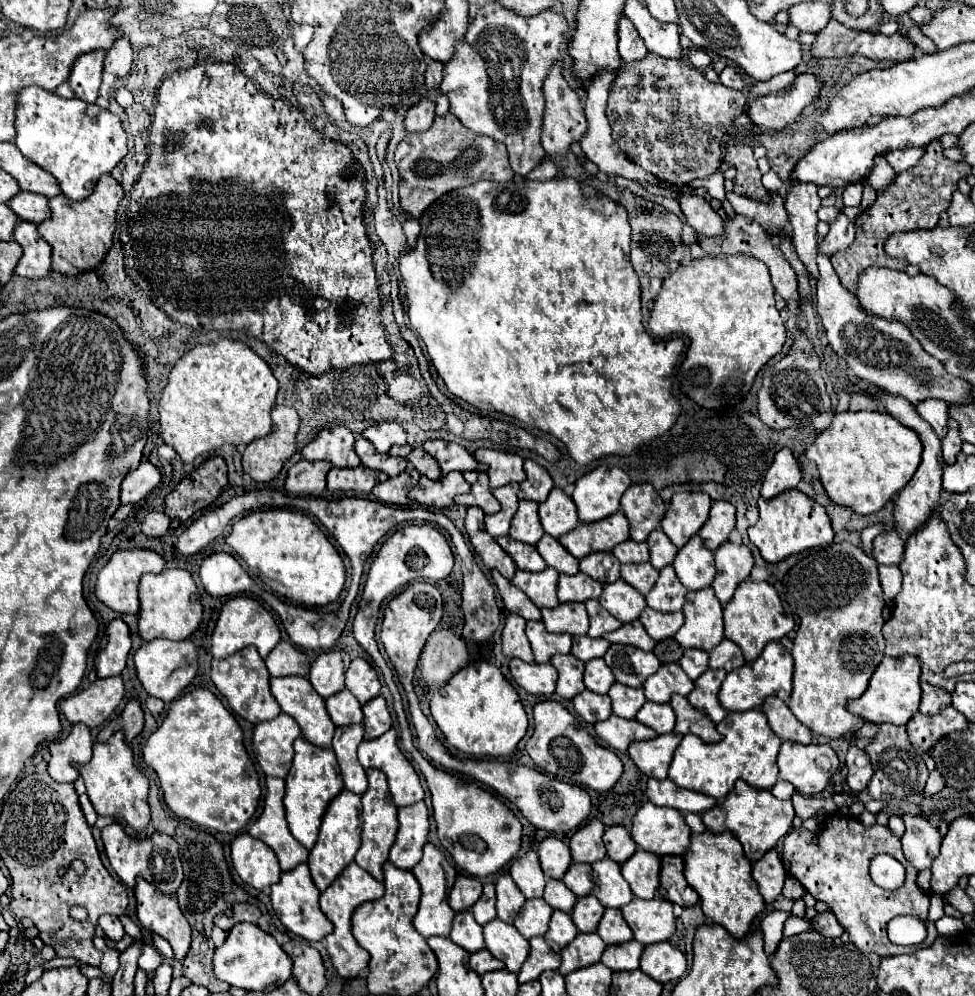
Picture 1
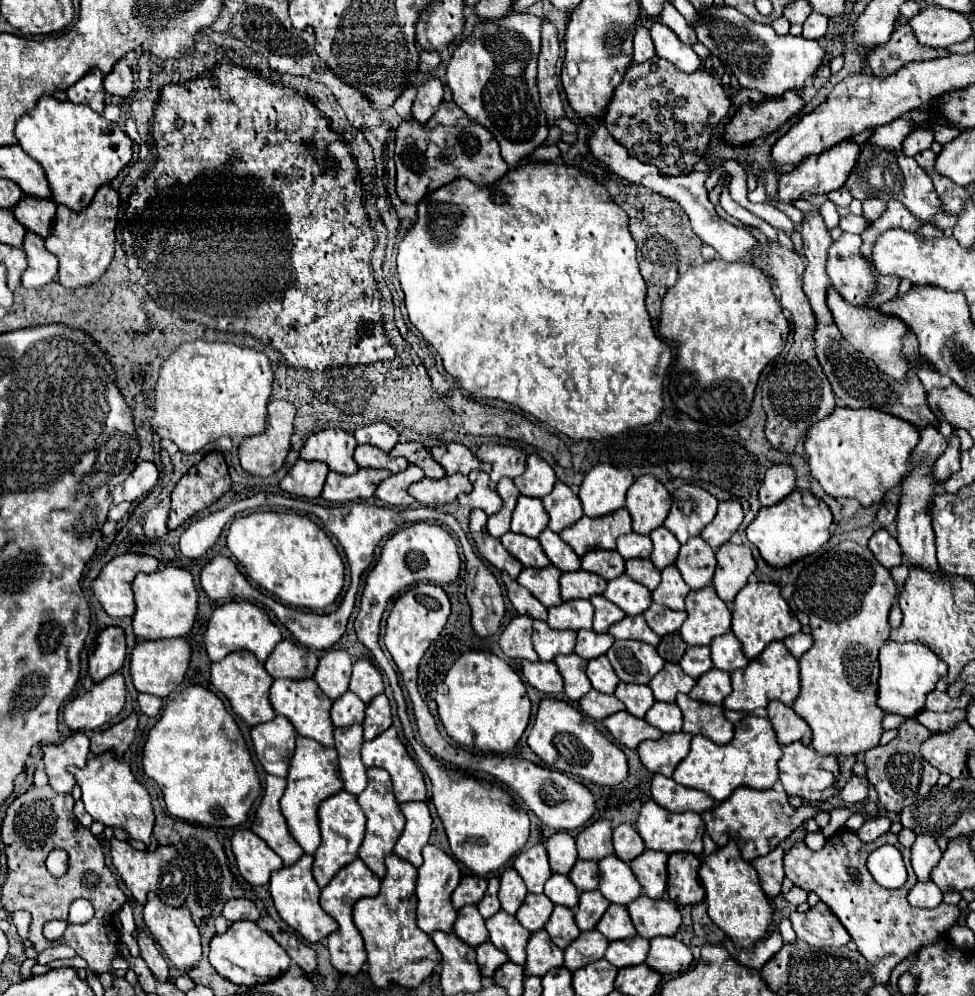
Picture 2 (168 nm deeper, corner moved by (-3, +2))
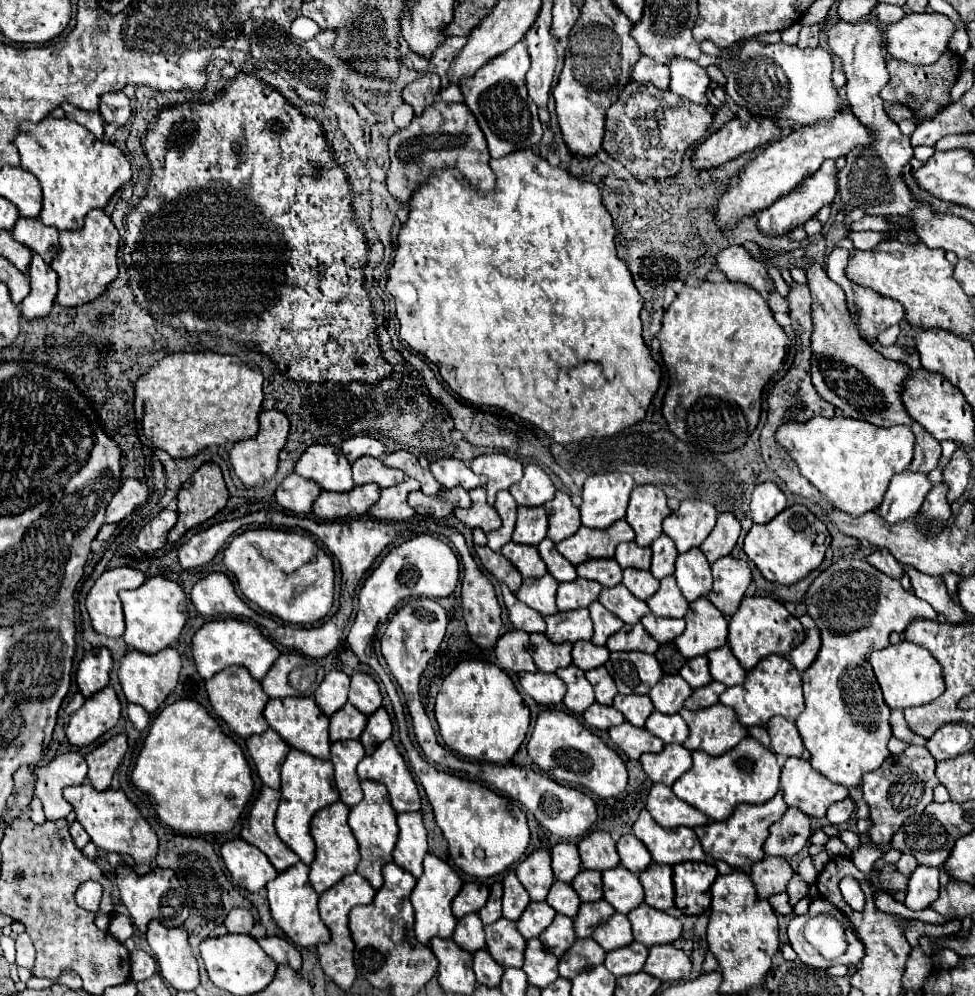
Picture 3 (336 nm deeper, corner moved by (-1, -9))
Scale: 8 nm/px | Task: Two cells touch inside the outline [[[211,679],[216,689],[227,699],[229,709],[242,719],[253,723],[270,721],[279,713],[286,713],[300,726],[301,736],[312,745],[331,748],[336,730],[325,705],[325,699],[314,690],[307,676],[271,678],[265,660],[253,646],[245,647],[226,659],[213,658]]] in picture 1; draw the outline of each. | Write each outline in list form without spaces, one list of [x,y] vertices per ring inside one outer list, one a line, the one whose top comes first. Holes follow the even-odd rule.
[[[253,646],[245,647],[226,659],[213,658],[211,661],[211,679],[216,689],[227,699],[229,709],[242,719],[253,723],[270,721],[281,713],[271,693],[271,676],[266,667],[265,660]]]
[[[307,676],[274,677],[270,680],[271,693],[281,712],[286,713],[300,726],[301,736],[312,745],[331,748],[336,730],[325,705],[325,699],[314,690]]]

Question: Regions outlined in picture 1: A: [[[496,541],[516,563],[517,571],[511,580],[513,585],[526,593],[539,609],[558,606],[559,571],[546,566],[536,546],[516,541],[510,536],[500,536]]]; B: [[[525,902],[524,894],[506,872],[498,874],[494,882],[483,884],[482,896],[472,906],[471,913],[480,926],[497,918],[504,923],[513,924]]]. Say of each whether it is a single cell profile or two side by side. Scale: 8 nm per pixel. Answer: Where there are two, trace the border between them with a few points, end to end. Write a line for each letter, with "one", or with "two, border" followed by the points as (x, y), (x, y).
A: two, border (546, 566), (538, 571), (517, 569)
B: two, border (494, 882), (494, 903), (497, 917)

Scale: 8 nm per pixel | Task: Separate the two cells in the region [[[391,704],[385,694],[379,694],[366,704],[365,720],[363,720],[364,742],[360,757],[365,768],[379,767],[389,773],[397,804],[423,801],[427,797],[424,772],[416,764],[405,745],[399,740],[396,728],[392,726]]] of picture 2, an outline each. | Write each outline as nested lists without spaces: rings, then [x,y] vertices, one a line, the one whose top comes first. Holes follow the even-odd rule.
[[[379,694],[366,704],[363,720],[364,740],[371,741],[377,735],[392,727],[391,704],[385,694]]]
[[[393,726],[389,727],[371,741],[364,740],[360,752],[363,765],[365,765],[365,768],[379,767],[389,773],[397,804],[414,801],[425,802],[427,797],[425,774],[416,764],[415,758],[412,758],[405,749],[405,745],[399,740],[398,732],[395,729]]]

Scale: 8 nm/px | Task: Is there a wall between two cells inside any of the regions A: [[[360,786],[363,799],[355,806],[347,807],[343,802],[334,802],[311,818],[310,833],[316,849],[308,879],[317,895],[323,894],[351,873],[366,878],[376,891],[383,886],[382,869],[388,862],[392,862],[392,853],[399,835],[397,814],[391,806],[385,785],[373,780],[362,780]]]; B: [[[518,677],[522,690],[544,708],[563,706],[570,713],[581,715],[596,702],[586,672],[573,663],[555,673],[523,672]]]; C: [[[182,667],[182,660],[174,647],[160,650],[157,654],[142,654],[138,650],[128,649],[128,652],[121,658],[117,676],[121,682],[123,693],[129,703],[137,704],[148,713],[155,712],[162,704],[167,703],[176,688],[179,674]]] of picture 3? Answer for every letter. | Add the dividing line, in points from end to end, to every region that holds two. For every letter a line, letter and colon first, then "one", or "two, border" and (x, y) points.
A: two, border (350, 807), (347, 823), (356, 839), (359, 853), (356, 872)
B: two, border (554, 674), (565, 685), (565, 693), (562, 697), (561, 705)
C: one

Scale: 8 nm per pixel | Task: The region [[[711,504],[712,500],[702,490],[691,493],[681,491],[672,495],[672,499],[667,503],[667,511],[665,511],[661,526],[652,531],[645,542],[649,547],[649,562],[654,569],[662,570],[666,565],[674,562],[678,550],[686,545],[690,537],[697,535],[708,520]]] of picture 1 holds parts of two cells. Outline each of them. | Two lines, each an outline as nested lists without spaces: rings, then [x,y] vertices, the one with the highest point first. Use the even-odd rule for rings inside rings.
[[[702,490],[691,493],[681,491],[672,495],[661,528],[678,550],[686,545],[690,537],[700,532],[708,520],[711,504],[712,500]]]
[[[661,526],[650,533],[645,543],[649,547],[649,562],[656,570],[662,570],[666,565],[671,565],[678,554],[676,545],[664,534]]]

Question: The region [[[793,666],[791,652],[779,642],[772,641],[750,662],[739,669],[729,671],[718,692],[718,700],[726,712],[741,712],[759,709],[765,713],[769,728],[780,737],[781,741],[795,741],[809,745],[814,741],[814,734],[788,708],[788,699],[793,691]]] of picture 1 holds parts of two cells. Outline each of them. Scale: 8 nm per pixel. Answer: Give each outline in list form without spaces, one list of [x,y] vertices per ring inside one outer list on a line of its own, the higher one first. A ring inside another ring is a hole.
[[[772,641],[764,646],[764,650],[750,662],[746,662],[739,669],[729,671],[718,692],[718,700],[726,712],[741,712],[759,709],[768,697],[778,697],[788,702],[793,691],[793,666],[791,652],[787,651],[779,642]]]
[[[768,697],[761,705],[765,713],[769,728],[780,737],[781,741],[795,741],[802,745],[809,745],[814,741],[814,734],[788,708],[787,702],[778,697]]]

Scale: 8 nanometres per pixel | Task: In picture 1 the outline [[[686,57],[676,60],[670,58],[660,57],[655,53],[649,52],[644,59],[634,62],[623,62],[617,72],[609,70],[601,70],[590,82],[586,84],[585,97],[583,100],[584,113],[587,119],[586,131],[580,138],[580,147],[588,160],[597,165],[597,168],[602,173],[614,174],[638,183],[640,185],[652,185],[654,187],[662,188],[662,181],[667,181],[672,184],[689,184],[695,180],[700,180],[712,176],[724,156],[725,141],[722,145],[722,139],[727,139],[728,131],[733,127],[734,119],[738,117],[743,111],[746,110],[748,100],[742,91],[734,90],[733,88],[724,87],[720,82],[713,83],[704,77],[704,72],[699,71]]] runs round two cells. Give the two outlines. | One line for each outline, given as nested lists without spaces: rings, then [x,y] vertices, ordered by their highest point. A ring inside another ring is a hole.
[[[649,52],[640,61],[623,62],[607,99],[606,118],[620,150],[640,168],[672,184],[689,184],[712,176],[718,170],[725,149],[725,141],[722,145],[722,139],[727,139],[734,119],[746,110],[748,104],[742,91],[724,87],[720,82],[708,81],[704,72],[692,66],[688,60],[686,57],[672,60]]]
[[[601,70],[590,82],[586,84],[585,97],[583,100],[584,113],[587,119],[586,131],[580,138],[580,147],[588,160],[597,165],[602,173],[614,174],[638,183],[640,185],[652,185],[662,188],[662,181],[657,179],[655,175],[640,168],[633,161],[630,161],[628,155],[620,150],[620,146],[614,141],[611,134],[611,127],[606,118],[607,99],[610,94],[610,88],[614,80],[616,80],[617,72],[609,70]]]

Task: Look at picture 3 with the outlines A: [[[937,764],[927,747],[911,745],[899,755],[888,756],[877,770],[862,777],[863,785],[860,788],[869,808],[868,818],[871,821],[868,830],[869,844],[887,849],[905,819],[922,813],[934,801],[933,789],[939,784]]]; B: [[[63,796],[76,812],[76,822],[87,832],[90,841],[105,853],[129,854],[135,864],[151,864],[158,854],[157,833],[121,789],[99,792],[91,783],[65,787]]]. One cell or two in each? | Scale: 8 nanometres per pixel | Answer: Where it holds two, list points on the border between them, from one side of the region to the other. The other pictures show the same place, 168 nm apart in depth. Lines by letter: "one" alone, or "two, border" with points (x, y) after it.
A: one
B: one

